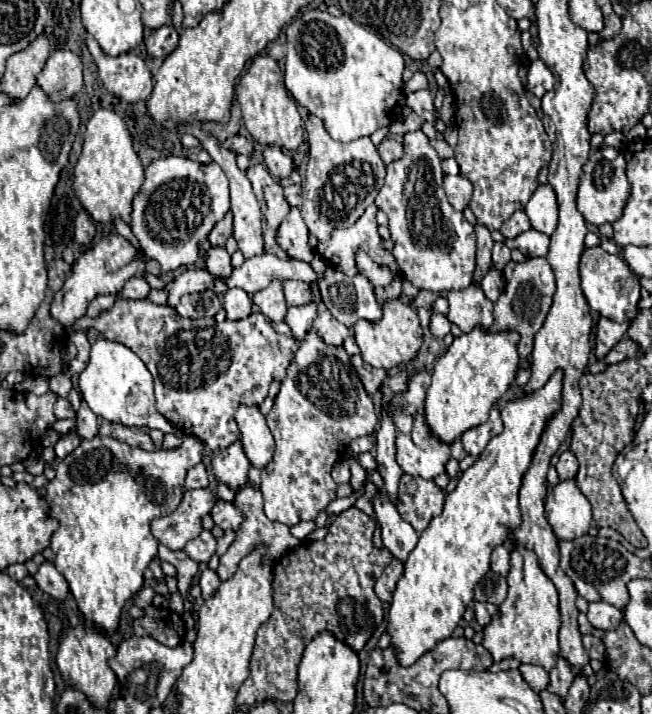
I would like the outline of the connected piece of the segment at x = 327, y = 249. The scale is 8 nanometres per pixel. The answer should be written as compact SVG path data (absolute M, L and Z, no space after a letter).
M370 204L366 212L350 226L350 228L336 228L332 232L330 240L318 242L316 252L328 260L328 264L336 270L342 270L348 276L356 276L358 268L354 262L354 250L364 248L366 254L378 262L378 264L388 264L394 272L398 270L392 254L388 254L382 248L382 238L378 236L378 224L376 224L376 206Z

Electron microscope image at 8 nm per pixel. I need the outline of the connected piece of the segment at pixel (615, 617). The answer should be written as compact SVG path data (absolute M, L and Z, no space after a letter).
M600 600L600 602L590 602L590 608L588 608L588 620L594 628L600 628L600 630L614 630L618 628L618 624L622 622L624 614L622 610L618 610L616 606Z

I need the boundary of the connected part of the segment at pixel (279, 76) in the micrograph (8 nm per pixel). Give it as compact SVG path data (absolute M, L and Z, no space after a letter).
M256 56L248 72L240 78L236 88L236 102L242 108L242 120L252 138L266 146L280 146L286 150L296 150L304 140L302 118L296 110L296 102L288 96L284 86L284 74L276 60L270 56Z

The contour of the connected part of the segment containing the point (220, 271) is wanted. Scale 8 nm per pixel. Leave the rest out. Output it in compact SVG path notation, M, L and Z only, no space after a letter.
M210 248L206 254L206 266L208 272L220 280L228 280L228 276L232 274L230 254L226 252L226 248Z

